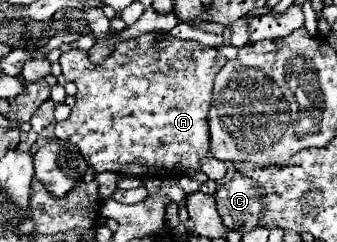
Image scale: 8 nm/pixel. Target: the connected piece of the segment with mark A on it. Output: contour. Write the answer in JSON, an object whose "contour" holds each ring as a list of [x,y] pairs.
{"contour":[[[144,33],[136,39],[130,41],[122,41],[114,53],[110,55],[110,59],[102,65],[94,65],[90,63],[86,51],[82,49],[72,49],[62,53],[60,57],[60,65],[62,65],[62,75],[66,77],[66,81],[76,83],[78,93],[76,93],[76,105],[72,107],[72,113],[66,121],[56,123],[56,137],[62,141],[70,141],[74,143],[80,153],[84,155],[84,159],[88,161],[88,165],[94,171],[112,171],[118,175],[130,175],[130,177],[160,177],[162,175],[178,175],[178,171],[186,171],[186,169],[200,169],[200,159],[208,155],[208,123],[206,123],[206,113],[210,109],[210,101],[212,101],[212,85],[214,85],[214,77],[216,73],[224,67],[226,57],[220,55],[218,49],[214,47],[204,47],[198,41],[184,41],[184,39],[176,39],[168,33]]]}

